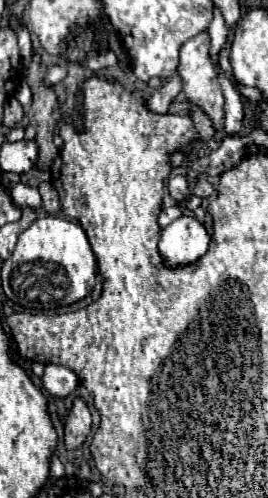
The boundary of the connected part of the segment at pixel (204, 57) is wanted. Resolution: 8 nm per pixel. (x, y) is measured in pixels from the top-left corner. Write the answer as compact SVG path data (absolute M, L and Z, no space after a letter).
M200 33L180 49L178 75L184 79L184 93L188 101L204 109L214 121L216 129L224 127L224 97L218 83L216 69L210 61L210 37Z

